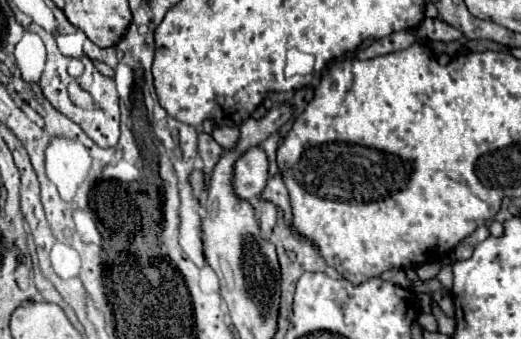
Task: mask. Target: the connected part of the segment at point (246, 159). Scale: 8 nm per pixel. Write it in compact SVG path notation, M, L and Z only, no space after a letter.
M250 148L238 156L232 170L232 188L238 198L254 200L268 180L268 158L262 148Z

